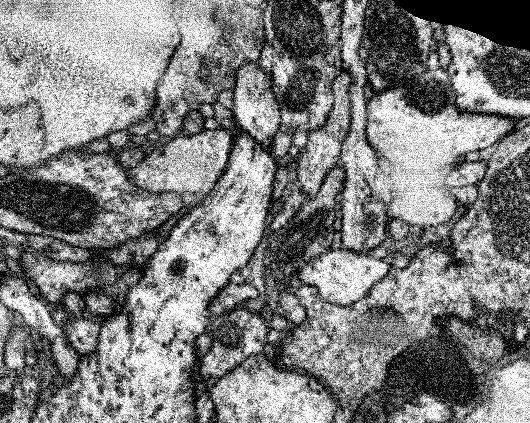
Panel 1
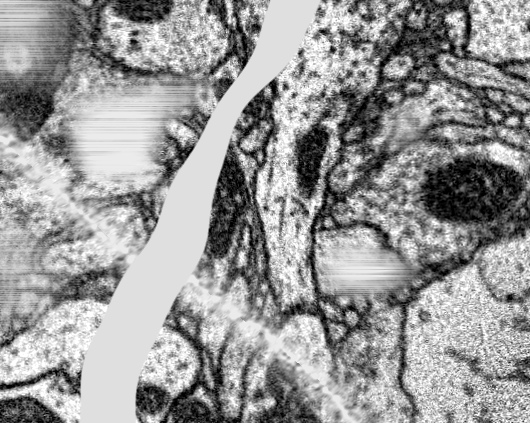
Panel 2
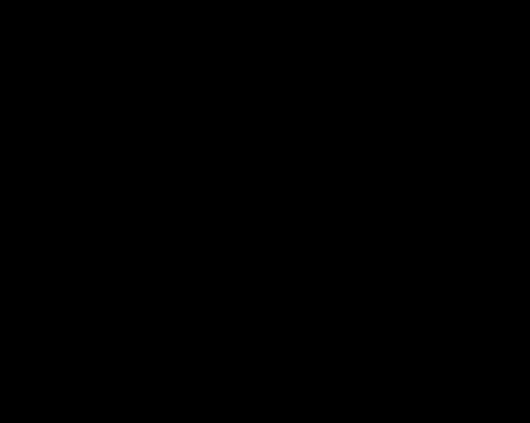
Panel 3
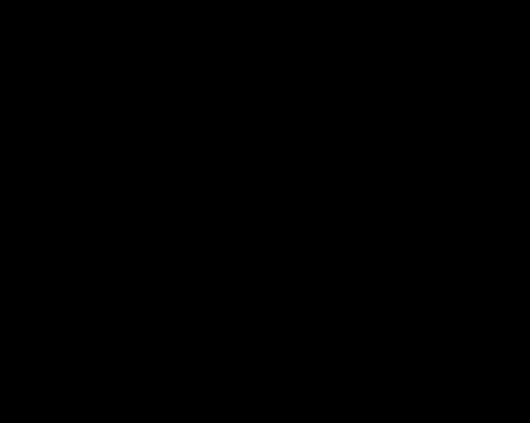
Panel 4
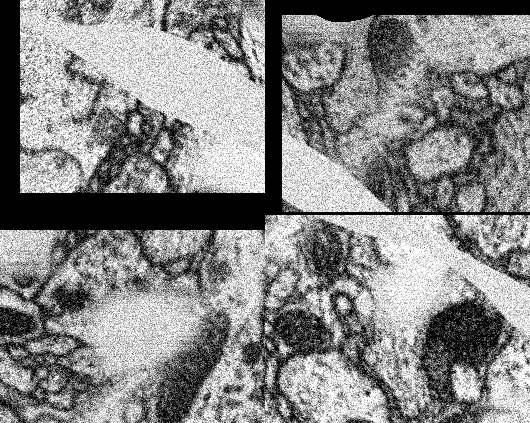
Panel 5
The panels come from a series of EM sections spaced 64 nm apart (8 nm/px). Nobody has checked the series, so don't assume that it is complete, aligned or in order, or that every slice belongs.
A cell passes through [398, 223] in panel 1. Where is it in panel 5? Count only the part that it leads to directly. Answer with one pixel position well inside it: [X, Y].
[443, 190]

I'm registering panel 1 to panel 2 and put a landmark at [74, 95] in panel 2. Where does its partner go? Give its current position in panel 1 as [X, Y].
[364, 367]

